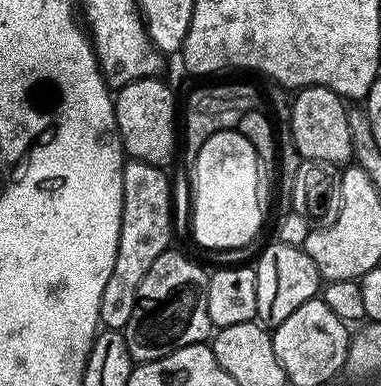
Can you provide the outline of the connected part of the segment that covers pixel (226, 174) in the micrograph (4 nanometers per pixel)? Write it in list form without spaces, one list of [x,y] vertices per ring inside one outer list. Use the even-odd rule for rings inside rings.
[[[236,128],[225,130],[224,132],[216,132],[216,136],[208,136],[208,140],[204,140],[204,144],[200,148],[198,154],[193,155],[194,162],[194,238],[206,250],[234,250],[237,246],[246,246],[258,234],[258,229],[262,226],[262,214],[264,207],[260,204],[260,200],[256,200],[256,188],[258,187],[258,157],[252,148],[252,144],[248,144],[248,140],[244,140],[244,136]]]

